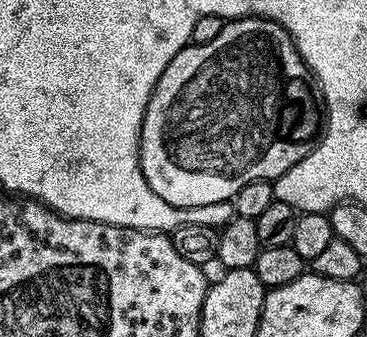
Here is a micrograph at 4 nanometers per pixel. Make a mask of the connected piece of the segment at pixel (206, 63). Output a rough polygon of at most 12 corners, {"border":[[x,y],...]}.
{"border":[[230,20],[166,66],[140,169],[175,208],[274,182],[322,100],[291,34]]}

